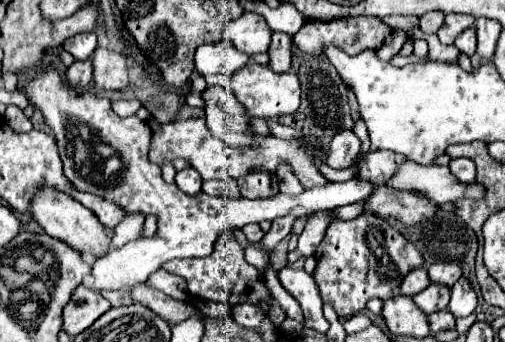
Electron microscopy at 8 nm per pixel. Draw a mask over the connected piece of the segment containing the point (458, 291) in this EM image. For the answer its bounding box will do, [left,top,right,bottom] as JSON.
[448,277,476,317]

